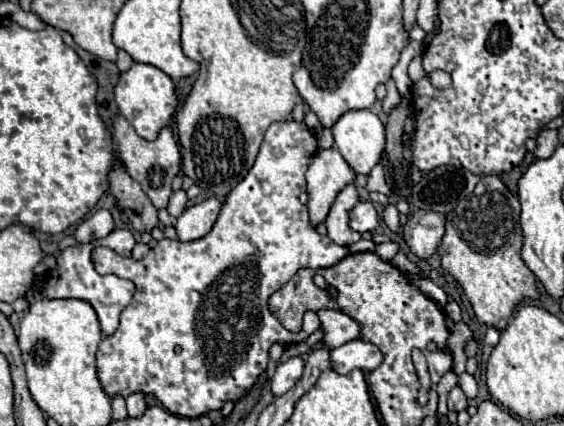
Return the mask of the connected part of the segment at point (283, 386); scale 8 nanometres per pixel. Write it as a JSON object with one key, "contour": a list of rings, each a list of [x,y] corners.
{"contour":[[[289,357],[287,361],[279,363],[277,365],[277,371],[275,371],[273,379],[271,379],[271,391],[273,391],[273,395],[275,397],[277,395],[283,395],[291,387],[295,387],[295,383],[303,375],[303,367],[305,367],[305,363],[303,363],[301,357]]]}

